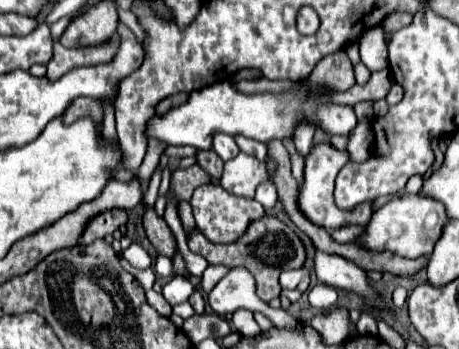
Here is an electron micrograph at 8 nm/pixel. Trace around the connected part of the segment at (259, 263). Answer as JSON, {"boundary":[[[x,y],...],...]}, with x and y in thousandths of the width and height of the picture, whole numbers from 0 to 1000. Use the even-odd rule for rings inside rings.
{"boundary":[[[584,613],[545,636],[540,659],[505,699],[462,699],[436,659],[423,653],[410,670],[410,711],[423,728],[444,734],[453,745],[453,756],[492,756],[492,762],[536,768],[558,802],[562,854],[575,865],[588,865],[593,854],[601,854],[610,842],[606,791],[614,774],[658,768],[667,751],[667,711],[662,711],[658,688],[641,670],[641,659],[623,636],[614,636],[601,619],[584,619]],[[479,745],[497,745],[497,751],[479,751]]]}

